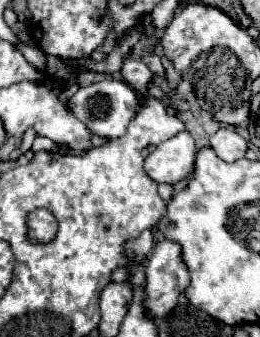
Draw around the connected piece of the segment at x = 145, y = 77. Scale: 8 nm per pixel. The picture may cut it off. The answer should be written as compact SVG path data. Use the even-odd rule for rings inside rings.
M125 59L121 74L126 82L130 83L132 80L134 84L147 84L152 77L152 72L147 65L141 61L135 61L135 59Z

